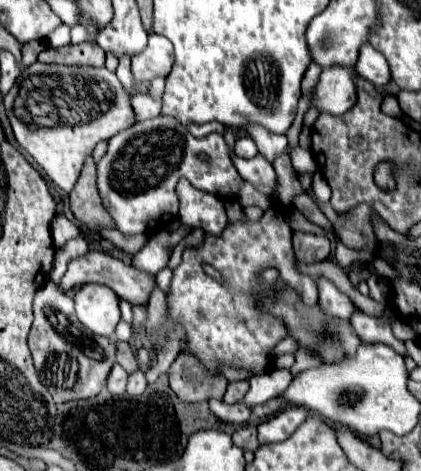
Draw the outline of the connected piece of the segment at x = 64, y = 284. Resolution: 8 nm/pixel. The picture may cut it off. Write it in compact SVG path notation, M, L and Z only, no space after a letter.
M89 251L83 257L73 259L69 263L67 273L59 281L59 289L71 291L71 289L75 289L79 285L85 285L85 283L101 283L101 285L107 285L109 289L115 291L115 295L119 299L125 299L131 305L147 305L153 289L157 287L153 275L149 275L149 273L145 273L141 269L135 269L133 265L129 265L129 263L125 263L125 261L109 255L105 251Z

